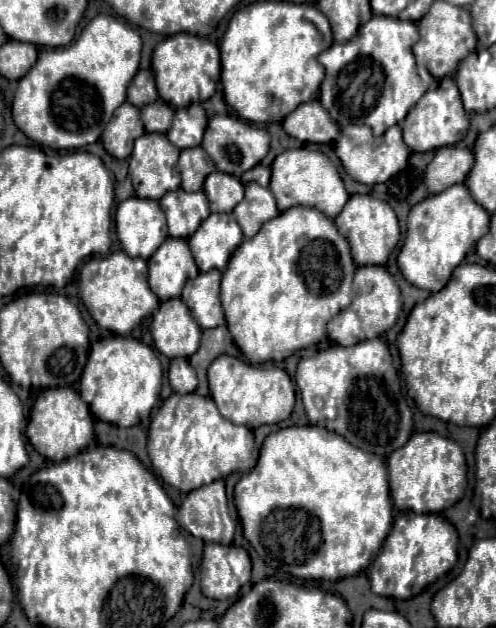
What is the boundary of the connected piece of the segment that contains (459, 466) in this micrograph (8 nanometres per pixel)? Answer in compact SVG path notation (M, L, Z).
M417 432L407 440L405 446L387 458L387 468L391 500L399 512L443 512L463 498L467 464L461 446L451 438L443 438L435 432Z

